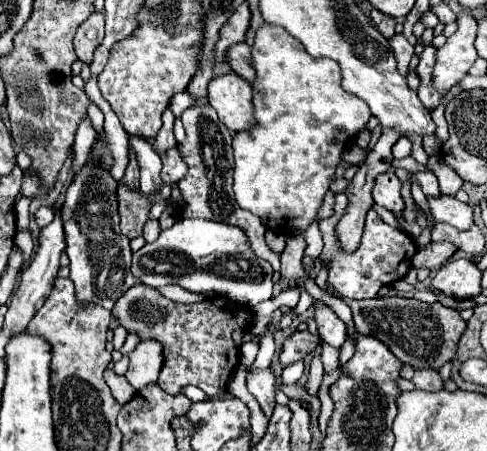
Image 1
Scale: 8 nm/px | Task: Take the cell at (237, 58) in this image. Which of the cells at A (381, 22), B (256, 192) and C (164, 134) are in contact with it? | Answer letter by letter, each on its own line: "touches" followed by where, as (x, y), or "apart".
A: apart
B: touches (253, 65)
C: apart

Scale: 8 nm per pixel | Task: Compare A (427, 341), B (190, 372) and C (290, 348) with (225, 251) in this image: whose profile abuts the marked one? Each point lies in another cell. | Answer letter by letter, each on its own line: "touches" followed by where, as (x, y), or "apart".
A: apart
B: touches (235, 300)
C: apart

